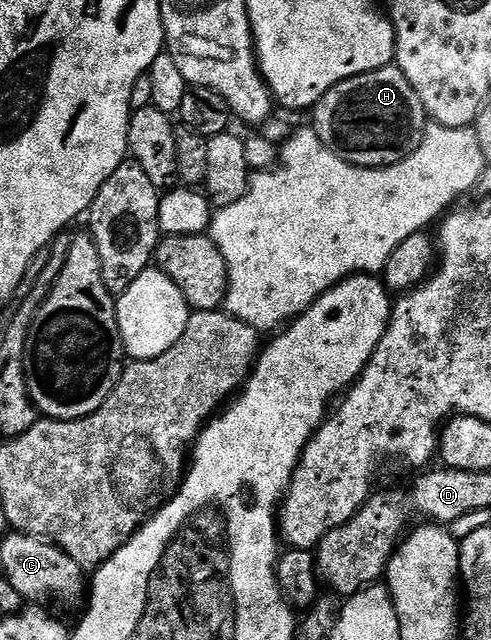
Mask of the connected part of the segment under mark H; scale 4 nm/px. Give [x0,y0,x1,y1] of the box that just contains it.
[311,64,427,169]

